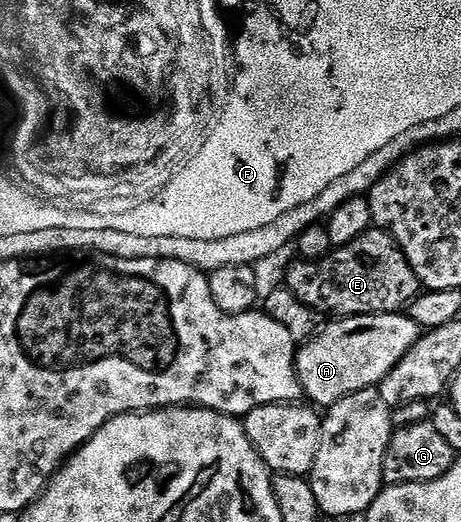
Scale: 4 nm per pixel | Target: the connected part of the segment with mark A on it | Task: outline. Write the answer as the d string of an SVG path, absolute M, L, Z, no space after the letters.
M404 312L368 313L333 319L328 323L326 329L324 326L297 350L297 378L301 392L317 407L328 407L347 395L380 386L395 363L415 347L423 332Z

